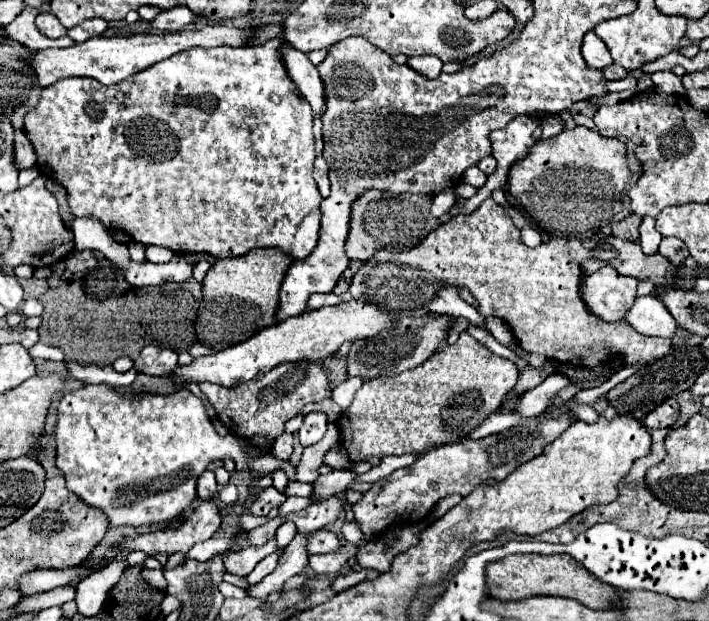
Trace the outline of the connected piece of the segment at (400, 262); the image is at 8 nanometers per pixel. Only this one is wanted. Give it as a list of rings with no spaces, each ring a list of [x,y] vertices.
[[[489,197],[479,205],[475,213],[451,217],[445,225],[439,225],[409,251],[377,251],[377,255],[373,255],[373,259],[367,259],[353,277],[349,293],[353,299],[367,299],[369,303],[375,303],[391,313],[401,313],[407,309],[421,307],[425,301],[433,299],[435,293],[443,287],[443,283],[449,283],[453,287],[467,287],[479,301],[477,309],[481,311],[481,315],[495,315],[509,323],[521,349],[545,355],[547,359],[555,359],[561,363],[587,367],[597,377],[607,379],[613,373],[611,363],[615,363],[615,369],[637,363],[653,363],[663,359],[671,349],[671,339],[639,335],[633,327],[629,327],[629,323],[603,321],[599,315],[593,315],[585,307],[579,295],[579,285],[583,281],[581,263],[587,259],[609,261],[613,257],[617,257],[617,251],[585,249],[579,239],[559,237],[549,237],[549,243],[541,243],[539,247],[531,249],[521,241],[521,231],[513,225],[509,213]]]

